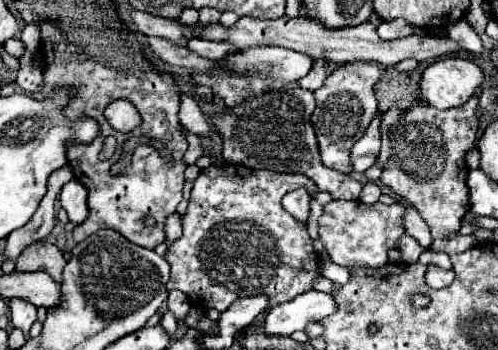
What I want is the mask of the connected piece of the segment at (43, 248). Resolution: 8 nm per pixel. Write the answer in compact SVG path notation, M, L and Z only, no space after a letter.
M38 241L26 247L16 259L16 271L46 271L54 281L60 281L66 259L62 251L46 241Z

